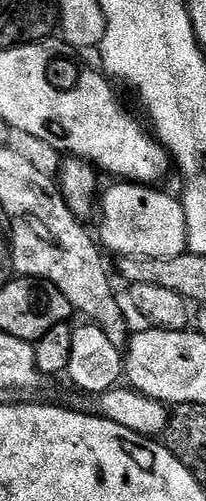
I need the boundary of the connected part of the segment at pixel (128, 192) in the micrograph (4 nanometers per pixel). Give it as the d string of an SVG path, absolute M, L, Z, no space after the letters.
M117 181L114 187L104 188L99 199L99 215L101 211L101 235L99 243L106 252L114 251L114 256L124 257L179 257L186 254L189 242L187 241L187 217L180 198L168 195L165 191L157 191L156 186L143 183Z

